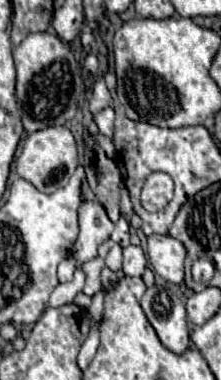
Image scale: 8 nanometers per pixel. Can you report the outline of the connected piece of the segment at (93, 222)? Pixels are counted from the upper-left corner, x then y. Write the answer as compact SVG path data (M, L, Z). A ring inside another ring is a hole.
M84 200L78 208L78 220L80 220L80 234L74 244L74 258L78 264L96 258L96 250L102 242L106 242L114 230L114 224L110 222L106 210L98 202Z

